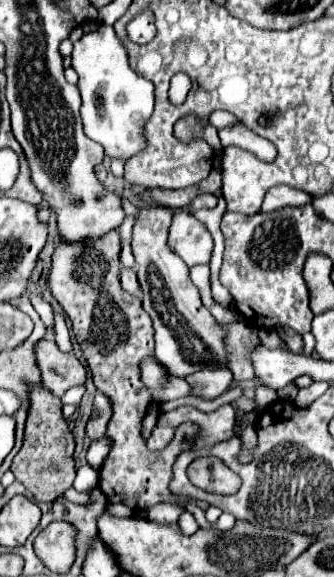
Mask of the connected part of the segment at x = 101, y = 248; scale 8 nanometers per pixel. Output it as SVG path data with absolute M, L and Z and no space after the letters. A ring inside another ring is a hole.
M116 228L106 232L102 238L80 242L62 240L52 256L48 288L72 320L72 330L92 370L98 392L102 392L112 404L112 418L106 430L106 436L112 440L112 448L100 468L100 490L106 494L108 502L120 502L142 512L160 502L188 502L186 498L176 498L168 492L168 480L172 476L176 456L188 450L188 442L199 428L193 423L182 423L176 428L168 448L152 452L146 446L142 424L148 406L152 404L152 392L142 382L140 362L154 356L154 328L150 316L142 308L142 302L124 292L120 286L120 250L120 234Z

